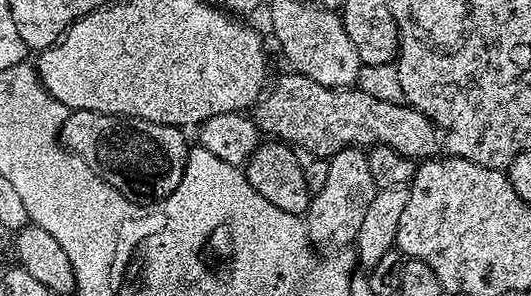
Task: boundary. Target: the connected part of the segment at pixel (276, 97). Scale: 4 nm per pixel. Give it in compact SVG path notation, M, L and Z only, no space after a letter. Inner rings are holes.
M292 70L286 71L286 76L281 76L277 81L272 81L271 87L262 95L261 99L253 105L251 118L257 124L257 129L266 137L293 148L303 147L315 158L330 158L336 152L354 146L372 146L382 144L407 159L420 162L436 157L437 144L439 148L439 129L436 124L429 121L422 112L409 107L402 102L387 102L383 98L375 98L371 94L362 92L360 88L328 88L319 86L319 82L311 82L303 74Z

